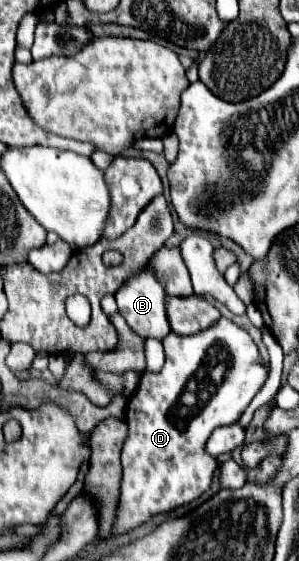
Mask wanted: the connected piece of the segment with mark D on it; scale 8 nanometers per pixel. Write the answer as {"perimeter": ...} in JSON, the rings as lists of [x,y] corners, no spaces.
{"perimeter":[[[220,317],[212,327],[196,335],[176,335],[170,333],[164,339],[166,363],[160,373],[144,373],[138,389],[128,399],[126,423],[128,439],[122,449],[122,489],[120,489],[120,507],[116,517],[114,535],[128,533],[140,527],[156,513],[170,511],[174,507],[186,505],[200,497],[212,481],[212,475],[218,467],[218,461],[204,451],[204,443],[216,427],[236,423],[242,411],[250,405],[254,395],[264,387],[268,379],[268,367],[264,365],[256,343],[250,335],[232,323],[226,317]]]}

